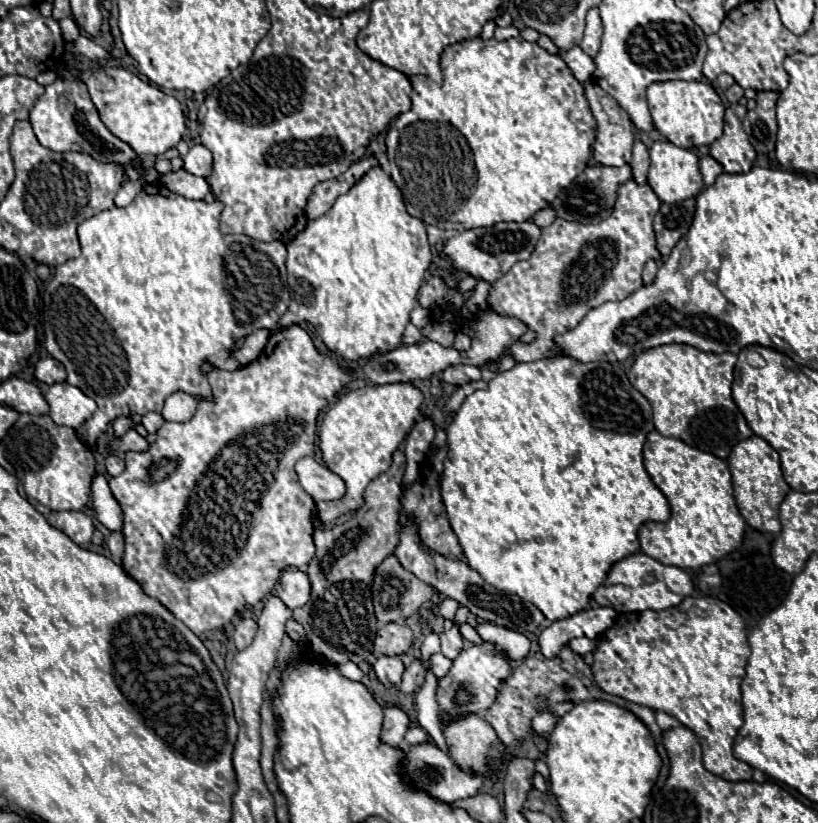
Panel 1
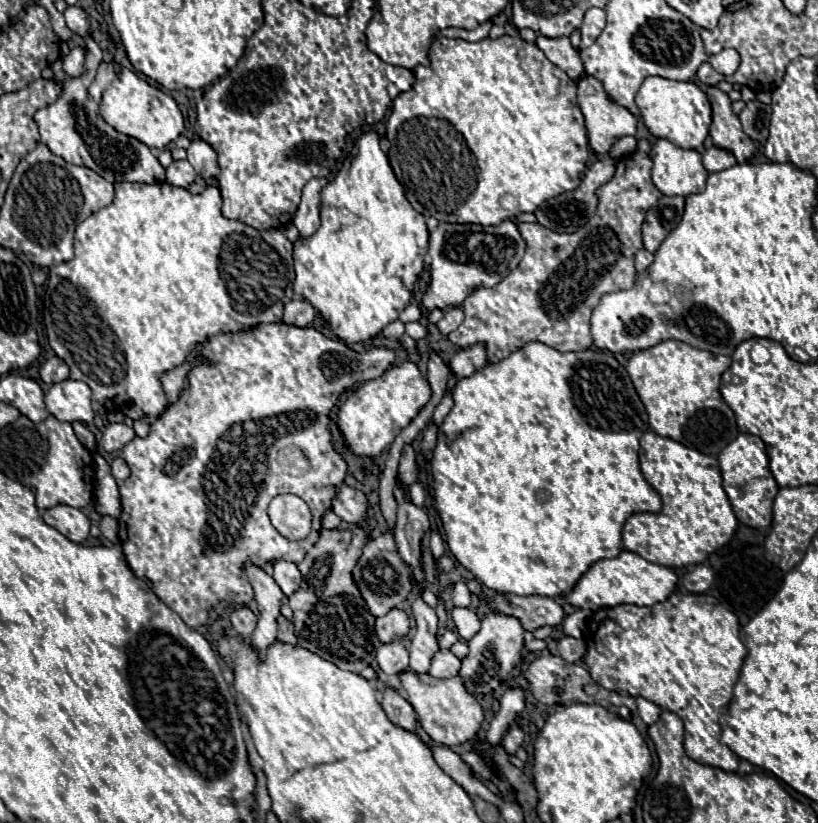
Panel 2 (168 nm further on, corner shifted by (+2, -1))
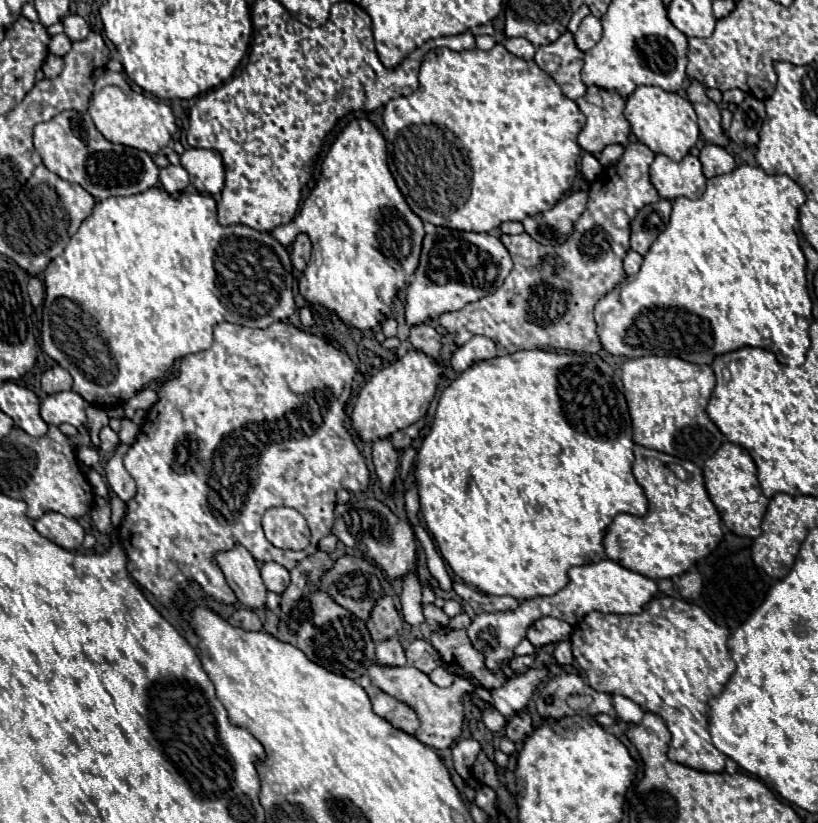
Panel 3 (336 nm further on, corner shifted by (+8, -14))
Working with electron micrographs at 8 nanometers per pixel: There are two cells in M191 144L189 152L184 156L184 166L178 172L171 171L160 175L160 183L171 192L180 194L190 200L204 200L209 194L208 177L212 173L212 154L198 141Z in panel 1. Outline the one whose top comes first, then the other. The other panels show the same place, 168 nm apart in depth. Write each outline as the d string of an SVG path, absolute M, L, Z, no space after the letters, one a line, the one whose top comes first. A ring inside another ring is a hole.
M198 141L195 144L196 146L194 146L194 143L191 144L189 152L182 158L183 168L195 176L208 179L212 173L213 164L211 151Z
M181 168L168 174L160 175L160 183L167 186L171 192L180 194L190 200L204 200L209 194L208 179L195 176Z

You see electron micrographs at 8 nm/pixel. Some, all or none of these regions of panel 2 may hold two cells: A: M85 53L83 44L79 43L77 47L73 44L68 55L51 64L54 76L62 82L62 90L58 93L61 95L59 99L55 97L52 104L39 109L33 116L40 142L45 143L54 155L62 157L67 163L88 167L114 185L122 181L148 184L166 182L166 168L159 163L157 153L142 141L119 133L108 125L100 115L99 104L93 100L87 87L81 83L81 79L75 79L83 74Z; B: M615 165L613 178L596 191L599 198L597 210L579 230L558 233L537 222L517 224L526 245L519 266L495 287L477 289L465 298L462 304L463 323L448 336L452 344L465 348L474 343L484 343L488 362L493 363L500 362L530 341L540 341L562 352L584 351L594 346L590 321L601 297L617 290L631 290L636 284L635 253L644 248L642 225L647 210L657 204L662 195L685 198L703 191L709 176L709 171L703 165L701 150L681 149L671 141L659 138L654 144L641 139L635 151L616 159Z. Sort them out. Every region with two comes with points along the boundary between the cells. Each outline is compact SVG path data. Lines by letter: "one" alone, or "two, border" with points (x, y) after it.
A: two, border (61, 57), (61, 68), (64, 74), (68, 78), (74, 79)
B: two, border (654, 144), (649, 151), (651, 160), (650, 173), (654, 186), (662, 194)

